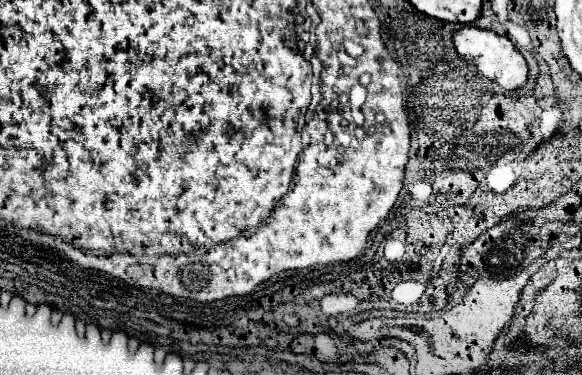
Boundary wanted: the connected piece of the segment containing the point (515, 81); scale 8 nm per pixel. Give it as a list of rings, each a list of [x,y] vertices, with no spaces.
[[[464,26],[452,38],[454,38],[454,46],[456,46],[458,56],[472,62],[486,78],[490,78],[492,82],[496,82],[504,90],[516,92],[516,90],[526,86],[528,64],[526,64],[524,56],[518,52],[518,48],[506,36],[498,36],[490,30],[482,30],[482,28],[476,28],[476,26]]]

